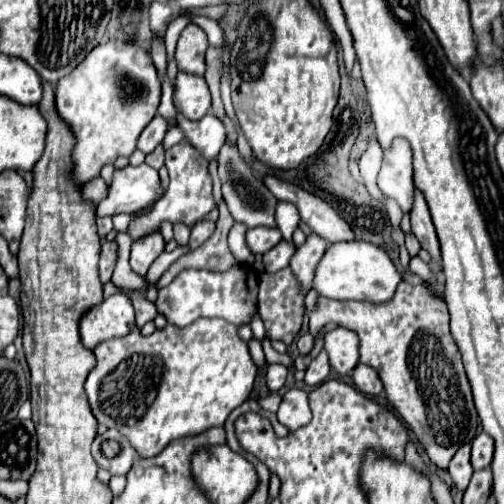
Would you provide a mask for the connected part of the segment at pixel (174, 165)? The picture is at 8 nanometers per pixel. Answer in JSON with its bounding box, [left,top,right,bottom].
[131,143,215,239]

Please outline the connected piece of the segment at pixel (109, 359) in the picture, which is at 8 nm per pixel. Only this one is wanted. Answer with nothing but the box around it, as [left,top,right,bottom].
[85,319,257,457]

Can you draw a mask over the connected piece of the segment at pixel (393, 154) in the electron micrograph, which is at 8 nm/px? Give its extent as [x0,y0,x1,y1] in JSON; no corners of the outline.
[379,139,413,213]

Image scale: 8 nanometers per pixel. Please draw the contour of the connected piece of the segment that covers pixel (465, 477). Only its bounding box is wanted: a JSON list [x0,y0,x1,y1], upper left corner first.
[449,445,473,489]

